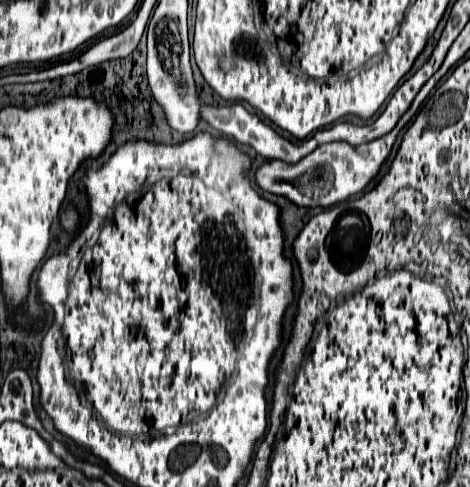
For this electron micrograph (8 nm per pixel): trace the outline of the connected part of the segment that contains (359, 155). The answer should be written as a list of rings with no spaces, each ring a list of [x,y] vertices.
[[[411,106],[409,114],[405,114],[399,120],[397,128],[393,128],[393,132],[389,132],[389,136],[385,136],[385,138],[377,138],[377,140],[373,140],[369,144],[361,144],[357,148],[353,148],[349,144],[341,144],[341,142],[321,144],[309,156],[299,160],[297,164],[285,164],[281,160],[263,162],[261,166],[257,166],[253,178],[263,192],[285,196],[295,206],[305,206],[305,208],[335,206],[335,204],[363,192],[369,186],[369,182],[379,174],[381,166],[387,162],[401,128],[417,114],[417,110],[419,110],[417,106]]]

